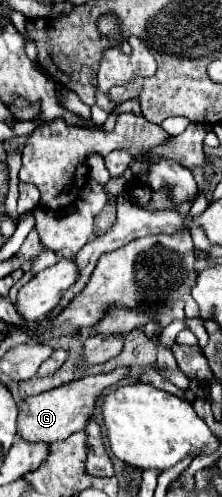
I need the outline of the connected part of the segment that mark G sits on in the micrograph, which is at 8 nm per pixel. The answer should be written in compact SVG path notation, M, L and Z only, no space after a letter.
M116 368L106 374L72 380L68 384L62 384L58 388L52 388L48 392L36 394L36 396L26 396L18 404L18 436L26 442L48 442L50 444L56 440L64 440L70 434L82 430L84 422L88 422L88 418L94 412L100 392L104 388L120 382L122 378L126 378L126 374L128 374L126 368Z

